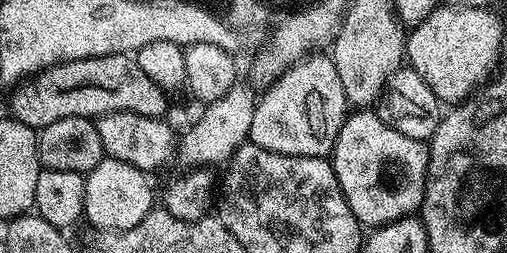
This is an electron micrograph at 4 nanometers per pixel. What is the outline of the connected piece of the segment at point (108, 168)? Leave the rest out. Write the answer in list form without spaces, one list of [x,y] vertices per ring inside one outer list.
[[[105,157],[85,177],[86,200],[84,201],[84,218],[96,229],[106,233],[119,233],[136,227],[154,208],[152,188],[145,171],[134,168],[117,158]]]

